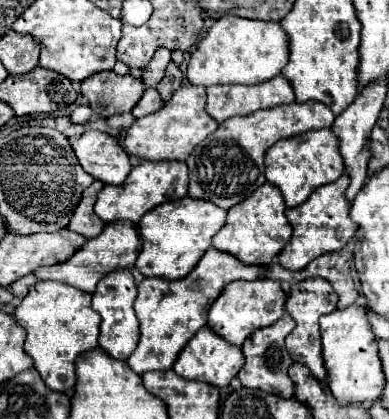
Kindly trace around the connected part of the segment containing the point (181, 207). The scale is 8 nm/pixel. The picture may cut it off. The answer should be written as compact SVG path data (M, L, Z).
M183 197L175 203L163 203L153 211L147 211L137 225L141 235L141 251L135 267L145 277L161 277L165 281L183 279L211 247L213 235L225 225L225 215L225 209L191 197Z

